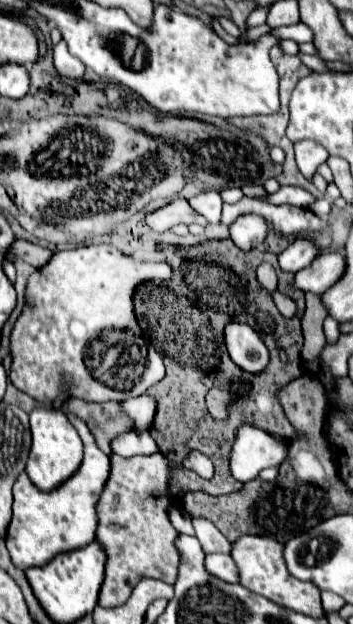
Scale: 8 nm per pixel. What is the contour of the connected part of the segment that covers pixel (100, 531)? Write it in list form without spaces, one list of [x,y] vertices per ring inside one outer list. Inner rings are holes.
[[[109,454],[111,474],[105,482],[101,496],[97,500],[97,530],[95,540],[101,544],[107,562],[105,562],[105,580],[99,592],[101,608],[115,608],[127,602],[131,590],[139,582],[139,578],[159,578],[169,584],[177,578],[179,554],[175,550],[177,530],[167,520],[167,506],[171,506],[167,478],[169,478],[169,462],[163,454],[149,456],[131,456],[123,458],[117,454]],[[137,532],[137,544],[133,534]]]

